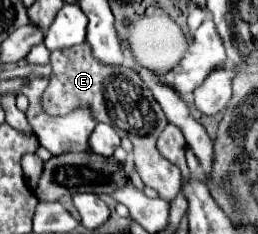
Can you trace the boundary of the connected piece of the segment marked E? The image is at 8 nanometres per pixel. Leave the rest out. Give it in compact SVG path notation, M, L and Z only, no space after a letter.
M81 43L69 49L57 49L51 53L51 77L49 85L41 97L41 107L47 115L67 115L79 105L91 107L97 121L115 127L121 137L131 139L135 167L145 185L153 187L159 197L165 201L173 201L173 197L181 191L181 171L169 159L165 159L157 151L157 139L161 131L169 125L163 109L155 101L149 87L143 83L137 71L125 65L103 65L99 63L89 43Z

